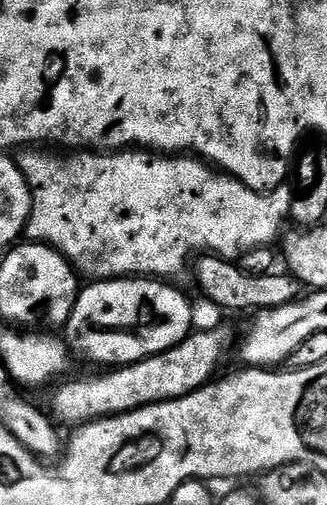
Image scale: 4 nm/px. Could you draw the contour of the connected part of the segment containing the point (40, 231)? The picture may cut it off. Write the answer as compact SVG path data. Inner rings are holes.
M24 149L17 156L17 163L24 179L28 183L28 188L32 190L32 212L28 218L26 235L33 243L46 243L49 247L55 247L64 252L73 264L78 265L89 280L99 281L101 279L126 279L129 277L172 277L176 275L193 258L195 253L211 253L221 255L224 259L233 261L239 260L255 247L267 247L275 244L281 238L282 228L290 215L290 191L287 186L281 185L275 191L255 191L247 187L245 183L240 183L231 175L221 173L206 165L205 160L199 157L154 157L153 152L148 149L125 149L113 151L111 153L97 153L87 149L77 150L75 153L64 153L59 159L56 155L51 155L48 149Z

